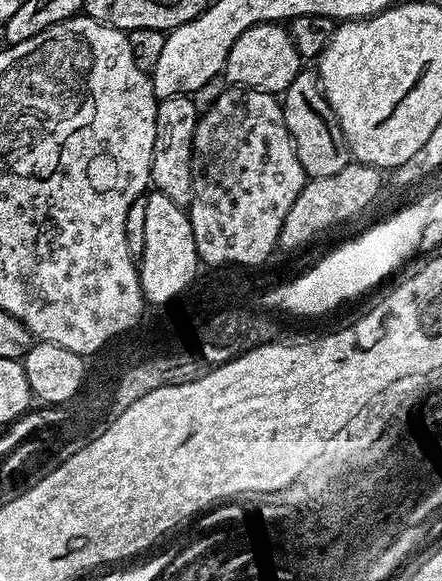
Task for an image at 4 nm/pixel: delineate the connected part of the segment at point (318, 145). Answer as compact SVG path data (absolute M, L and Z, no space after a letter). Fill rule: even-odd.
M317 71L298 72L285 92L281 93L280 103L286 129L300 158L300 166L306 171L307 177L328 178L340 174L340 170L344 170L344 166L351 163L350 147L346 145L336 114L322 92L322 81L319 80Z

